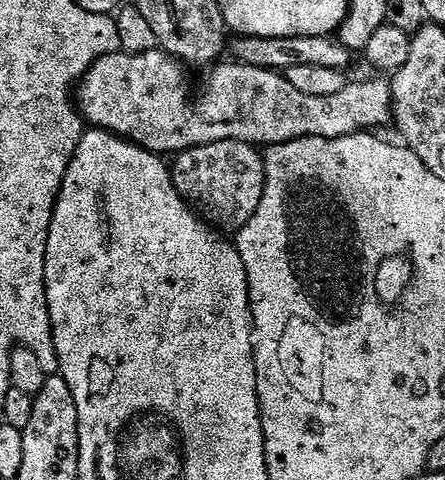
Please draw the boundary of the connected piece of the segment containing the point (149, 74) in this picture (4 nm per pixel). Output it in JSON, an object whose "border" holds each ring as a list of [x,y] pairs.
{"border":[[[161,48],[141,52],[119,52],[100,56],[82,76],[76,87],[78,113],[95,130],[107,130],[118,138],[135,142],[159,156],[177,156],[194,146],[216,144],[220,140],[240,140],[249,146],[269,148],[281,146],[297,138],[339,138],[349,134],[374,132],[377,126],[389,127],[394,105],[389,81],[382,76],[370,76],[367,82],[351,81],[333,96],[307,96],[300,88],[288,84],[285,73],[246,66],[237,60],[222,60],[209,71],[198,99],[190,99],[187,67]]]}

